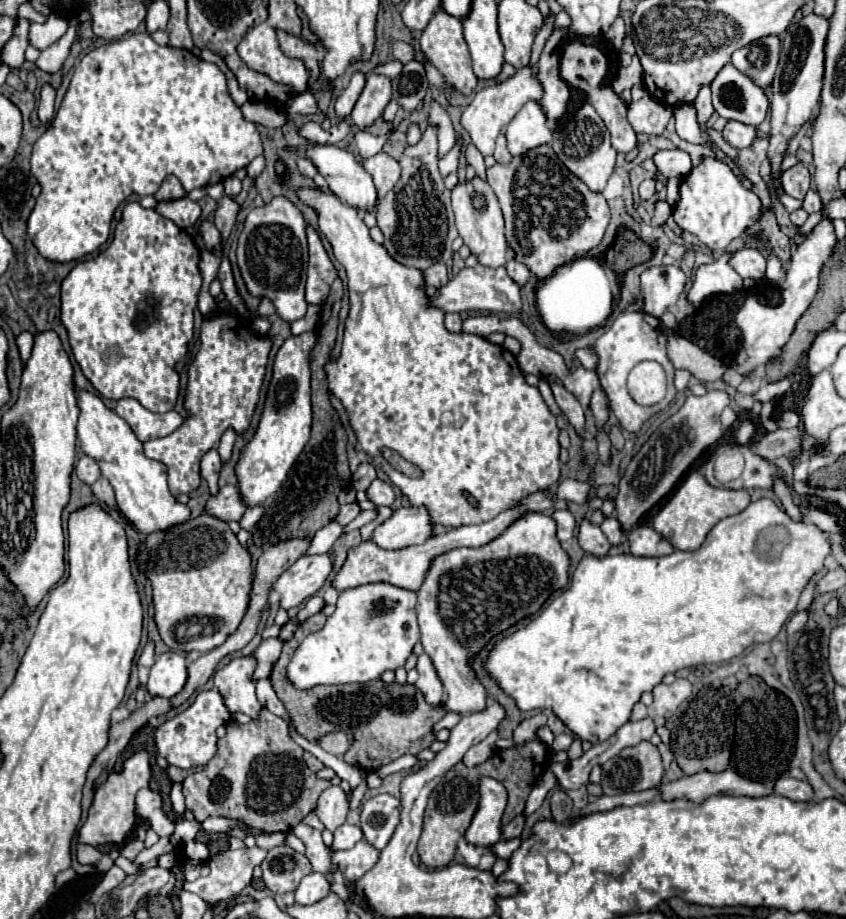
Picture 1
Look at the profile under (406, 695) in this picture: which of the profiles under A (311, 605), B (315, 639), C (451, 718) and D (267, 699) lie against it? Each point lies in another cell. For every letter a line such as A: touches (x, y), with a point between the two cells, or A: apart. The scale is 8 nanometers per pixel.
A: touches (309, 617)
B: touches (321, 684)
C: touches (435, 723)
D: touches (280, 700)

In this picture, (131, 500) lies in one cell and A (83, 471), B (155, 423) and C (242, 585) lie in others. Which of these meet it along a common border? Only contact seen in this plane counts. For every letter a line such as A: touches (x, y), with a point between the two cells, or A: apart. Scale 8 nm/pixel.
A: touches (94, 460)
B: touches (129, 426)
C: touches (166, 528)

